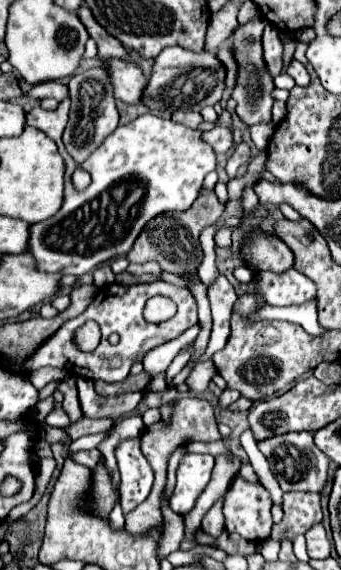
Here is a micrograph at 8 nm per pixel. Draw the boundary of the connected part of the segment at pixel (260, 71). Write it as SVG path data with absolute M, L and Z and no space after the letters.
M263 16L253 18L251 22L247 22L245 26L239 26L233 34L235 44L235 58L239 62L239 76L237 76L237 86L231 94L231 98L237 100L237 114L239 118L251 126L251 124L259 124L259 122L271 122L271 106L273 106L273 98L271 98L271 90L275 88L273 78L267 74L265 62L263 62L263 50L261 50L261 34L263 28L267 26L267 20Z

